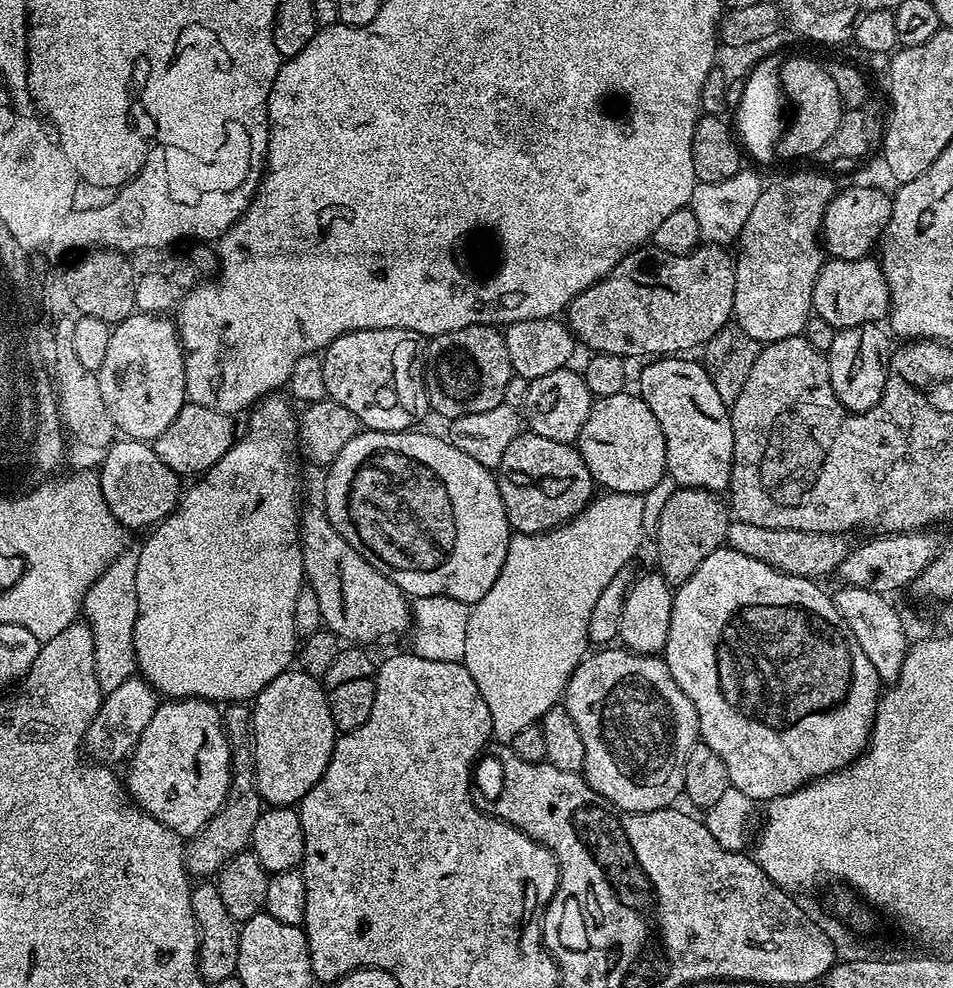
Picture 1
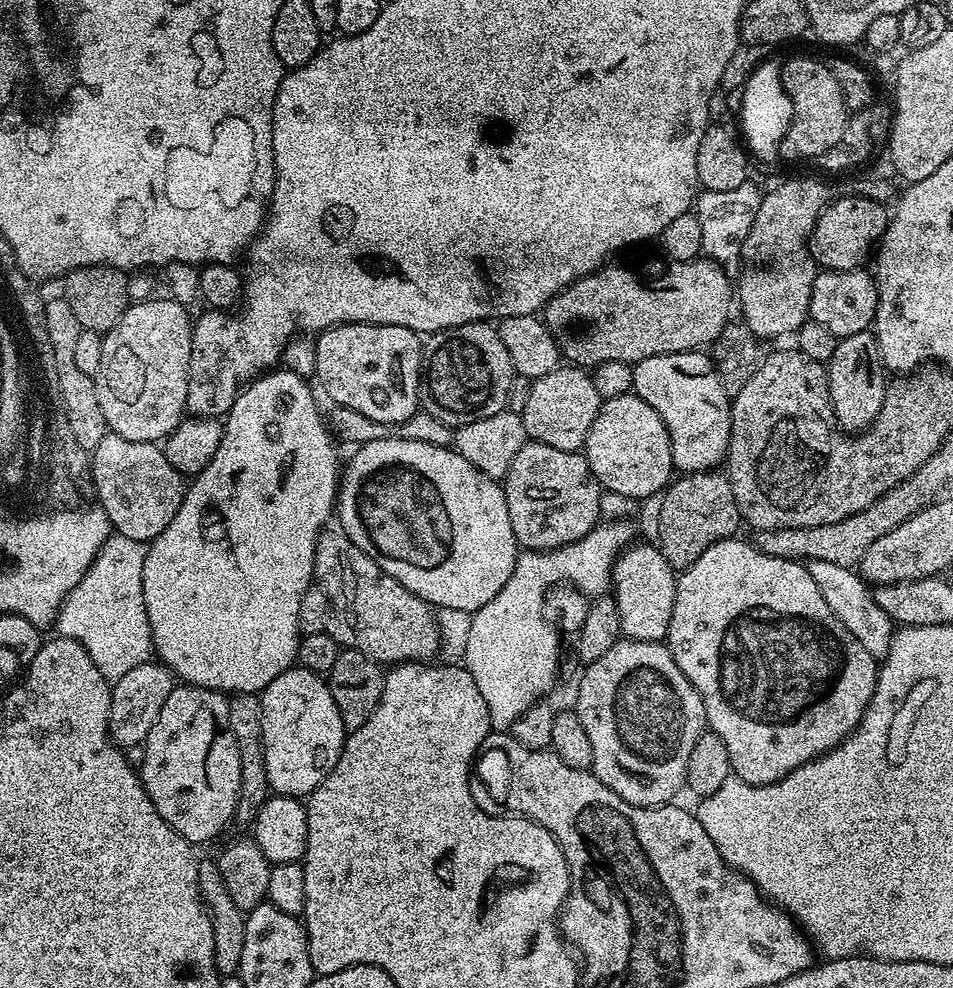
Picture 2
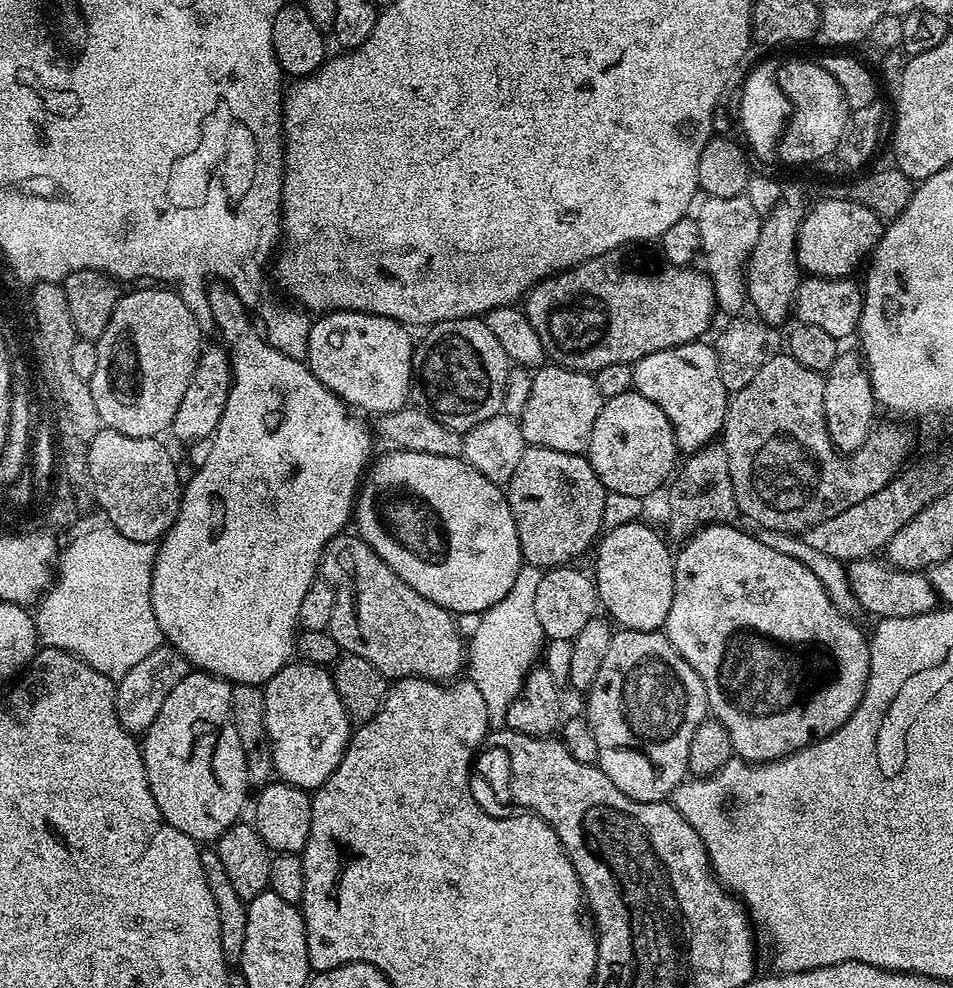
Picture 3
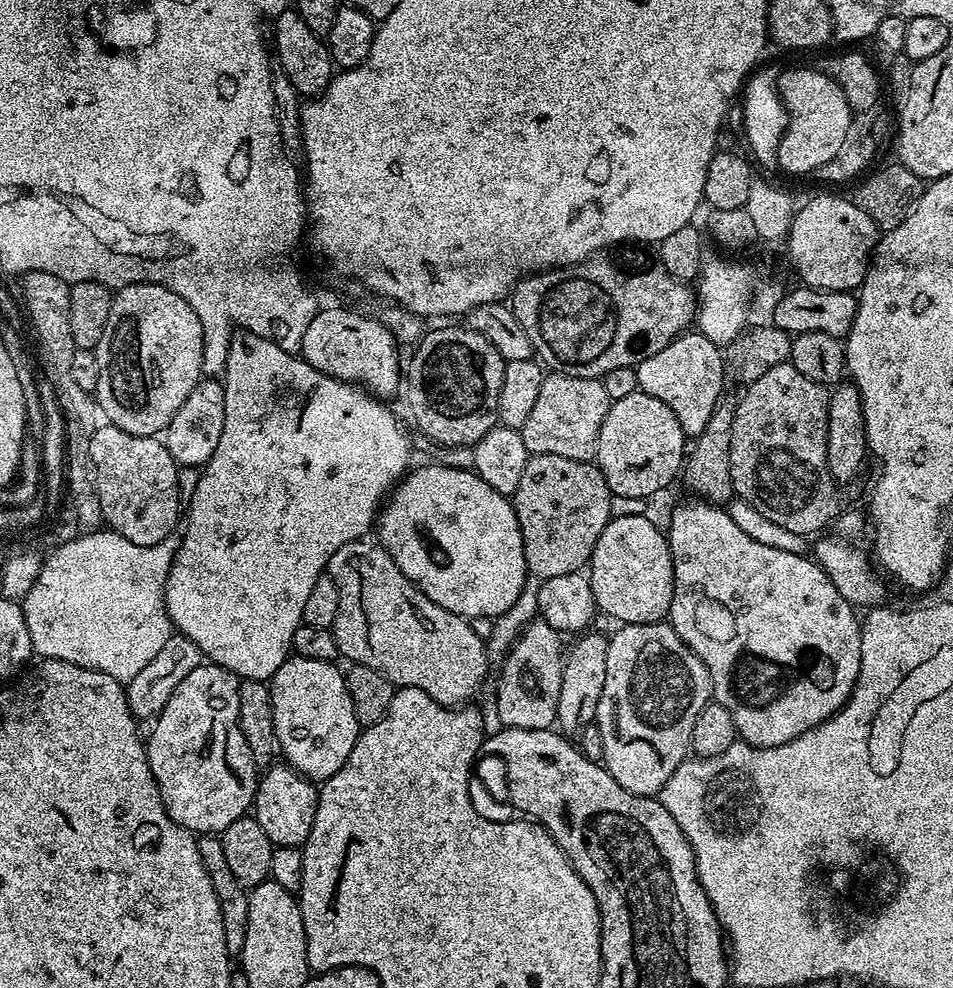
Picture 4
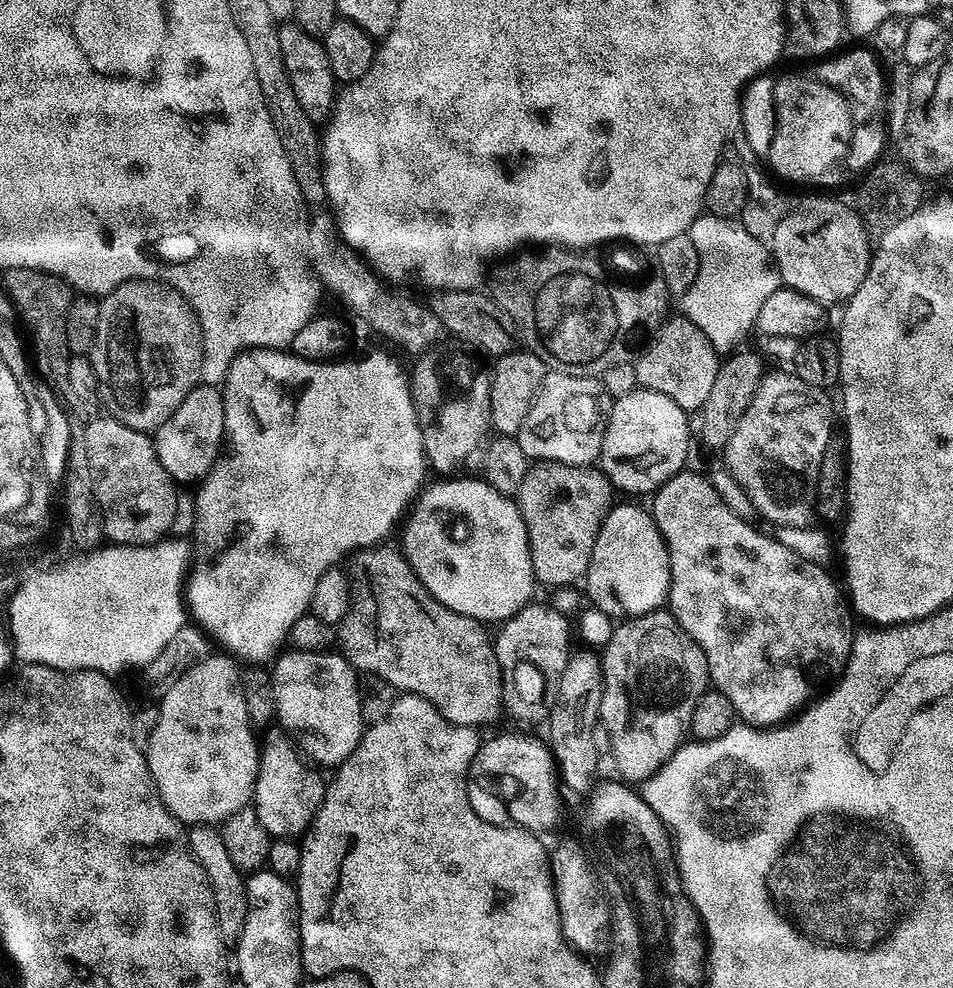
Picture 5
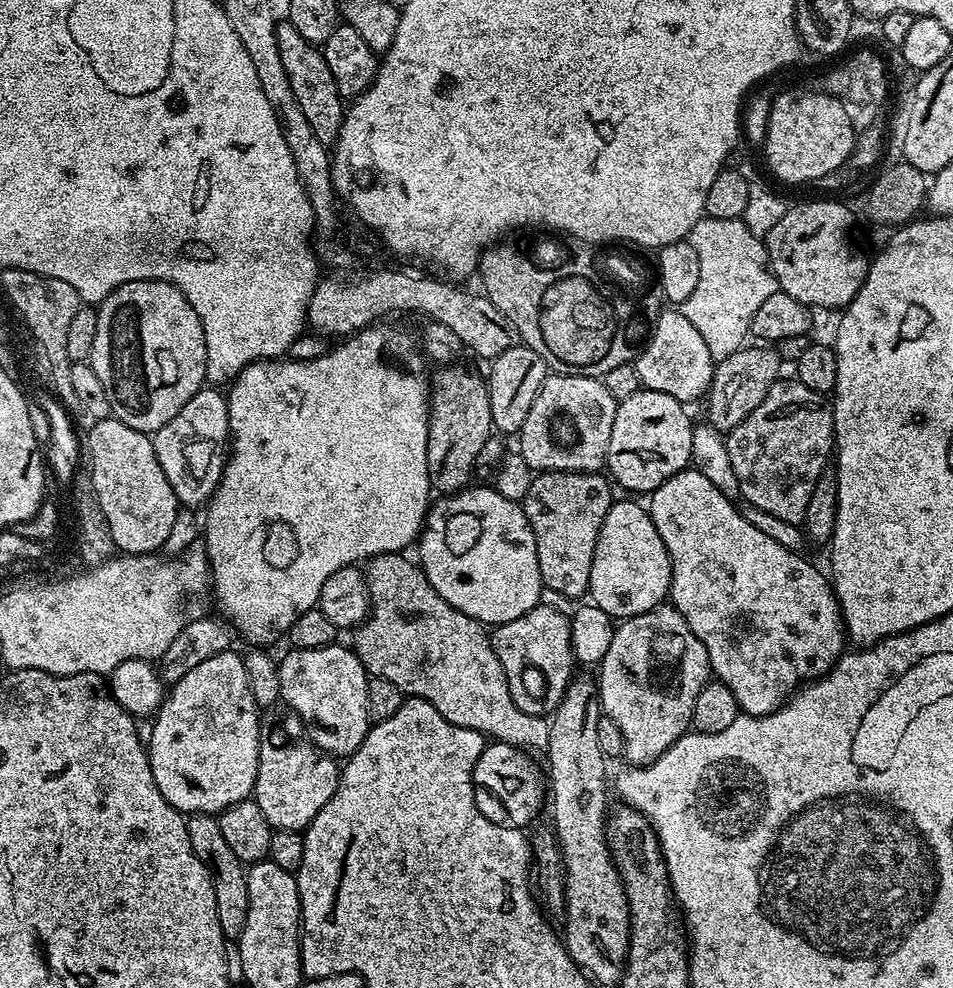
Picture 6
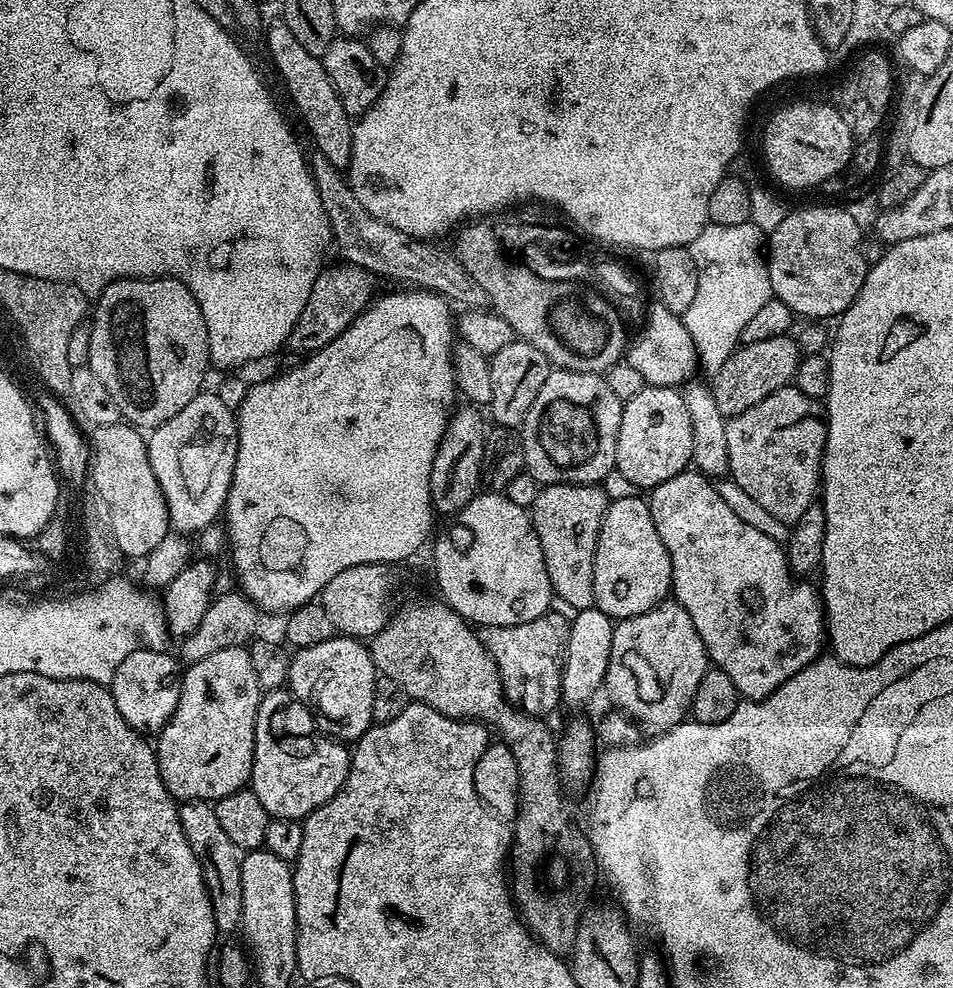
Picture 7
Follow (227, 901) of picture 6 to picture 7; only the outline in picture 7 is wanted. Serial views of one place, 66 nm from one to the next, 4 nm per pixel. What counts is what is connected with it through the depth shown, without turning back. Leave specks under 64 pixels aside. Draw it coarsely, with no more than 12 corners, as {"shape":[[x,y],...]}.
{"shape":[[207,800],[179,805],[221,933],[242,924],[241,853]]}

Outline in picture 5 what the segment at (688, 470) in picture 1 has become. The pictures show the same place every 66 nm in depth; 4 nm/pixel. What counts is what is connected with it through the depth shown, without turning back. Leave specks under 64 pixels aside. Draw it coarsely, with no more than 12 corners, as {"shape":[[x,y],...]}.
{"shape":[[672,318],[635,361],[639,387],[696,414],[721,363],[694,322]]}

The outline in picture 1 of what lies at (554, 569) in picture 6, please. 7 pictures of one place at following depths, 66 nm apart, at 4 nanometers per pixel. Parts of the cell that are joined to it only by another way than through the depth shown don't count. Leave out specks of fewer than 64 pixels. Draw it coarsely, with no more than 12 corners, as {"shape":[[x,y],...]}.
{"shape":[[531,430],[495,478],[509,529],[559,528],[594,496],[572,444]]}

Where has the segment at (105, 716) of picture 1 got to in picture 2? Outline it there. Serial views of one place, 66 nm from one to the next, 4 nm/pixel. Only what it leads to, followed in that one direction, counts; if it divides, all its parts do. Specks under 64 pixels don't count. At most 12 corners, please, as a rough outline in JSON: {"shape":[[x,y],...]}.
{"shape":[[139,664],[111,685],[108,735],[139,749],[174,673]]}

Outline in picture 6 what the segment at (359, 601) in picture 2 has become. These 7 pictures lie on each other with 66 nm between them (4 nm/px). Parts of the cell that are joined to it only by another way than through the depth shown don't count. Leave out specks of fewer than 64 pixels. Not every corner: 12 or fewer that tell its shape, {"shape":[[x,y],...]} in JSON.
{"shape":[[399,552],[362,568],[350,644],[446,722],[547,749],[489,629]]}

